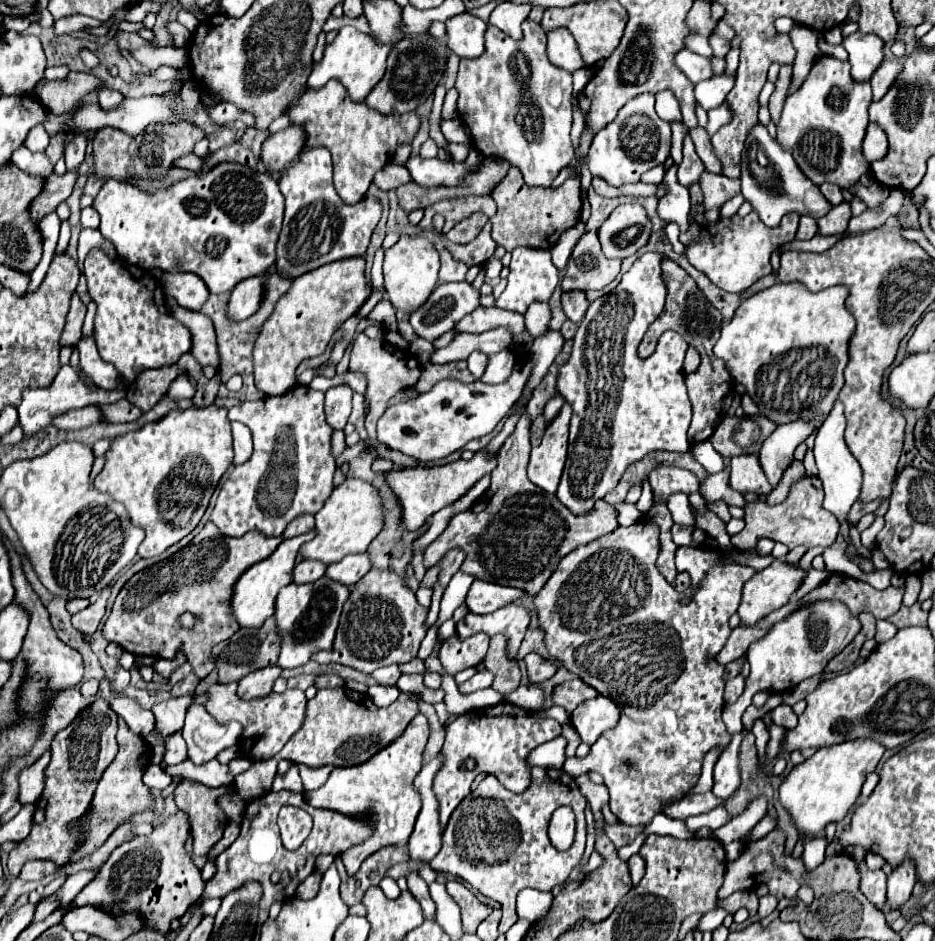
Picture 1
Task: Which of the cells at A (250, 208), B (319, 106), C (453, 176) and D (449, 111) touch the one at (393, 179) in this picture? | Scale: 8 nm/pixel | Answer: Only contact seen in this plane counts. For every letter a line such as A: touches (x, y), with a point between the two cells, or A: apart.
A: apart
B: touches (380, 169)
C: touches (408, 172)
D: apart

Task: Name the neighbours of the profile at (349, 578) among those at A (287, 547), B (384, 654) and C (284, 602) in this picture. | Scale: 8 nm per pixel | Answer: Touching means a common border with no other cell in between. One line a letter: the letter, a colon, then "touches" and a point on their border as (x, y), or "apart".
A: apart
B: touches (361, 577)
C: touches (336, 580)

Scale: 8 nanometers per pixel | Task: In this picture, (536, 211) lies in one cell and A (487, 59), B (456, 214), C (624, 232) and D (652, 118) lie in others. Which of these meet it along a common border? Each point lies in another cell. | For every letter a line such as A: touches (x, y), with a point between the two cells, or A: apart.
A: touches (525, 182)
B: touches (495, 205)
C: apart
D: touches (589, 146)

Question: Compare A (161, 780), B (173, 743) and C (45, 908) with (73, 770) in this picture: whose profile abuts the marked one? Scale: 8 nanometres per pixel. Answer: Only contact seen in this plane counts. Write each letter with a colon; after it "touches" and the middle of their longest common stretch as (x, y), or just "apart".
A: apart
B: apart
C: apart

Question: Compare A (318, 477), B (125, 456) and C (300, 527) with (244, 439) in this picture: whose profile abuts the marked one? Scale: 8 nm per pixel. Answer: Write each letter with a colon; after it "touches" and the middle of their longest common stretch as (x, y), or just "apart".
A: touches (251, 439)
B: touches (232, 443)
C: apart

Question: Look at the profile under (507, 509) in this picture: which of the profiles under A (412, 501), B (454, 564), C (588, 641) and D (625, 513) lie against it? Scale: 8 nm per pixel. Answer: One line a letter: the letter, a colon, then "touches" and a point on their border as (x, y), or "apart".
A: touches (495, 466)
B: touches (455, 547)
C: touches (570, 553)
D: touches (616, 516)

